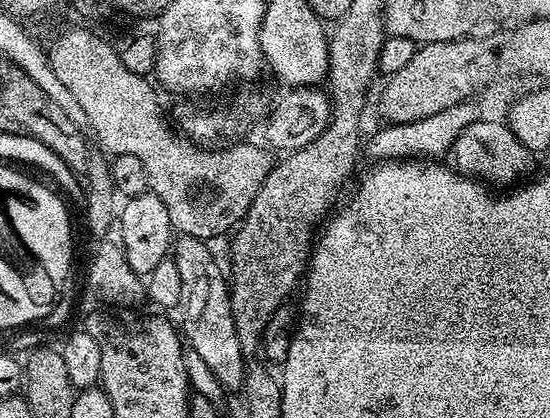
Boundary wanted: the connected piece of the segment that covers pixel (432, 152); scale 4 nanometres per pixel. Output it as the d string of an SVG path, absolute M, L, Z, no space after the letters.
M480 99L464 100L450 108L439 110L431 118L423 118L406 124L386 123L369 140L369 152L377 162L401 162L406 158L441 158L444 152L452 149L455 138L467 126L471 126L480 120L490 119L491 112L485 104L480 104Z

